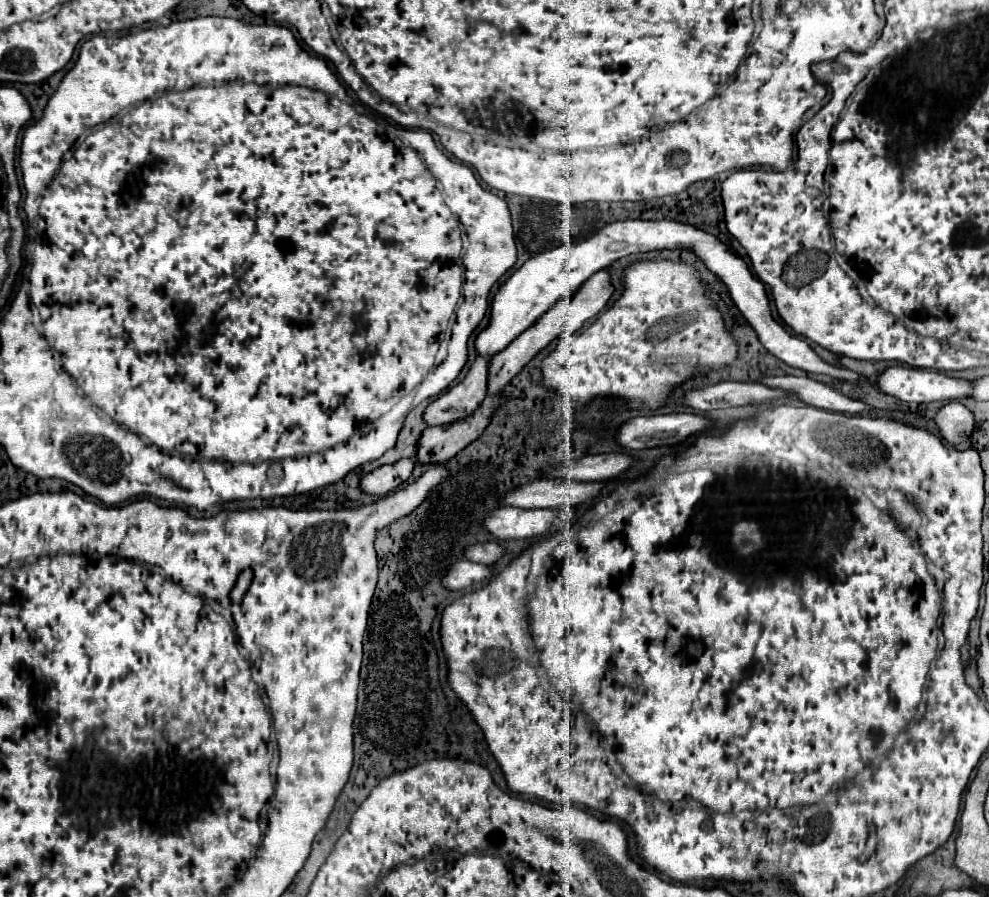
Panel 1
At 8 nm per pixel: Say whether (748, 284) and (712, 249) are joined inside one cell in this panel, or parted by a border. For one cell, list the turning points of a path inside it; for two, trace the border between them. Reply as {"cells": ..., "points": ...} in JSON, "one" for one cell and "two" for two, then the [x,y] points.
{"cells":"one","points":[[730,267]]}

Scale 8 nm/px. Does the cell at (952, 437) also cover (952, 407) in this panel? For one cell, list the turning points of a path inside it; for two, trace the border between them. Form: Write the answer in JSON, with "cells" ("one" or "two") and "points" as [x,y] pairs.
{"cells":"one","points":[[947,422]]}

